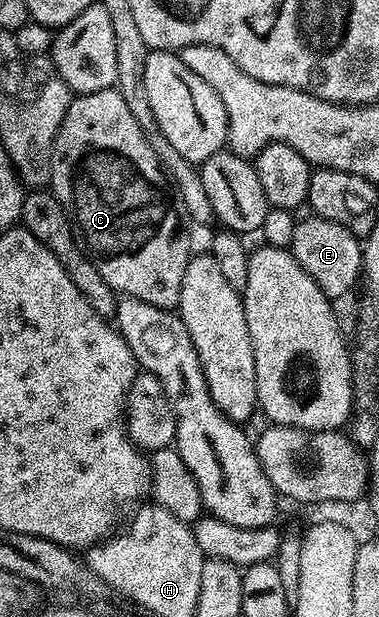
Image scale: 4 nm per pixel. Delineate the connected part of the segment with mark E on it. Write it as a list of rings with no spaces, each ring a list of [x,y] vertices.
[[[309,216],[303,220],[295,221],[294,231],[292,232],[292,244],[288,247],[291,254],[316,280],[320,292],[331,300],[339,300],[350,289],[357,287],[360,282],[362,272],[362,242],[348,228],[336,224],[332,220],[324,220],[317,216]]]

